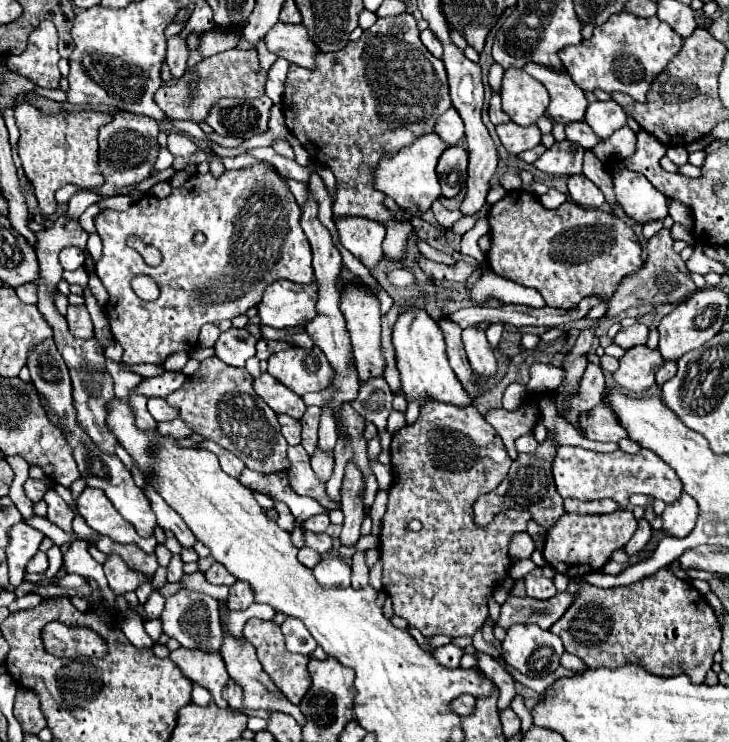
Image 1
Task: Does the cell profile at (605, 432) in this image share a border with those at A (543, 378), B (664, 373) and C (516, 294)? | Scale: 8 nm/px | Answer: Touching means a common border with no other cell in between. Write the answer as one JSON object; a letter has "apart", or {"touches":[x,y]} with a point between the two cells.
{"A":"apart","B":"apart","C":"apart"}

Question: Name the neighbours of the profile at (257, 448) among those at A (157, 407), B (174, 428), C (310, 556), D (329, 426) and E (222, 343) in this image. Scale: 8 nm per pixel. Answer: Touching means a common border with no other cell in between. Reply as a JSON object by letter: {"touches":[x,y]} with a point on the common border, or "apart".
{"A":{"touches":[172,406]},"B":{"touches":[186,424]},"C":"apart","D":"apart","E":{"touches":[227,364]}}

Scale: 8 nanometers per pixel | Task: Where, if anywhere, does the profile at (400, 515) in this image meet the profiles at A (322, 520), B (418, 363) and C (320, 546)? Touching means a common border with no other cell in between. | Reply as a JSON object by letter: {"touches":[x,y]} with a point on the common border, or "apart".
{"A":"apart","B":{"touches":[446,404]},"C":"apart"}

